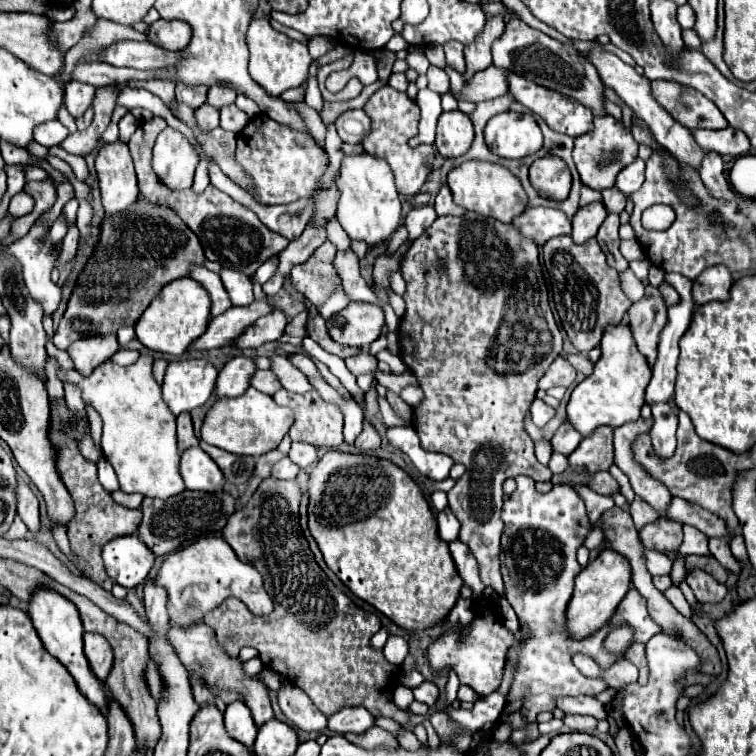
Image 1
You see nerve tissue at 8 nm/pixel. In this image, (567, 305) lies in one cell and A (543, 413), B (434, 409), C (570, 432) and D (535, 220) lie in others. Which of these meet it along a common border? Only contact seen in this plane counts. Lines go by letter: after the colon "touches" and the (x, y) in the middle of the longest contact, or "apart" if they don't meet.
A: apart
B: touches (540, 257)
C: apart
D: touches (552, 237)

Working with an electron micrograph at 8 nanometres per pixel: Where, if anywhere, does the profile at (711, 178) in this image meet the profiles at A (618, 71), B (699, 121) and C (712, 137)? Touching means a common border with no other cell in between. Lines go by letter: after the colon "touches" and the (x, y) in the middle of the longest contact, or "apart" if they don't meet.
A: touches (701, 162)
B: apart
C: touches (714, 152)

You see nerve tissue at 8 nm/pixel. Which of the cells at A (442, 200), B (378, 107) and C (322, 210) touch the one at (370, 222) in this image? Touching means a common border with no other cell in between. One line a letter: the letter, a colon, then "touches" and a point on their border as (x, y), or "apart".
A: apart
B: touches (390, 170)
C: touches (339, 195)

